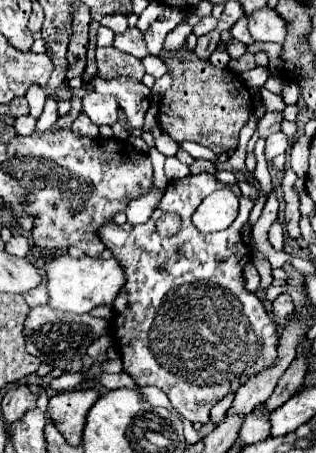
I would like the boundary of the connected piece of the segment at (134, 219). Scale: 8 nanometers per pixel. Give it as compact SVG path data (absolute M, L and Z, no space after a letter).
M152 187L152 191L148 195L142 195L134 201L130 201L128 209L126 209L126 217L128 217L128 223L130 225L140 225L140 223L146 223L152 215L152 211L158 207L162 199L162 191L158 191L156 187Z

